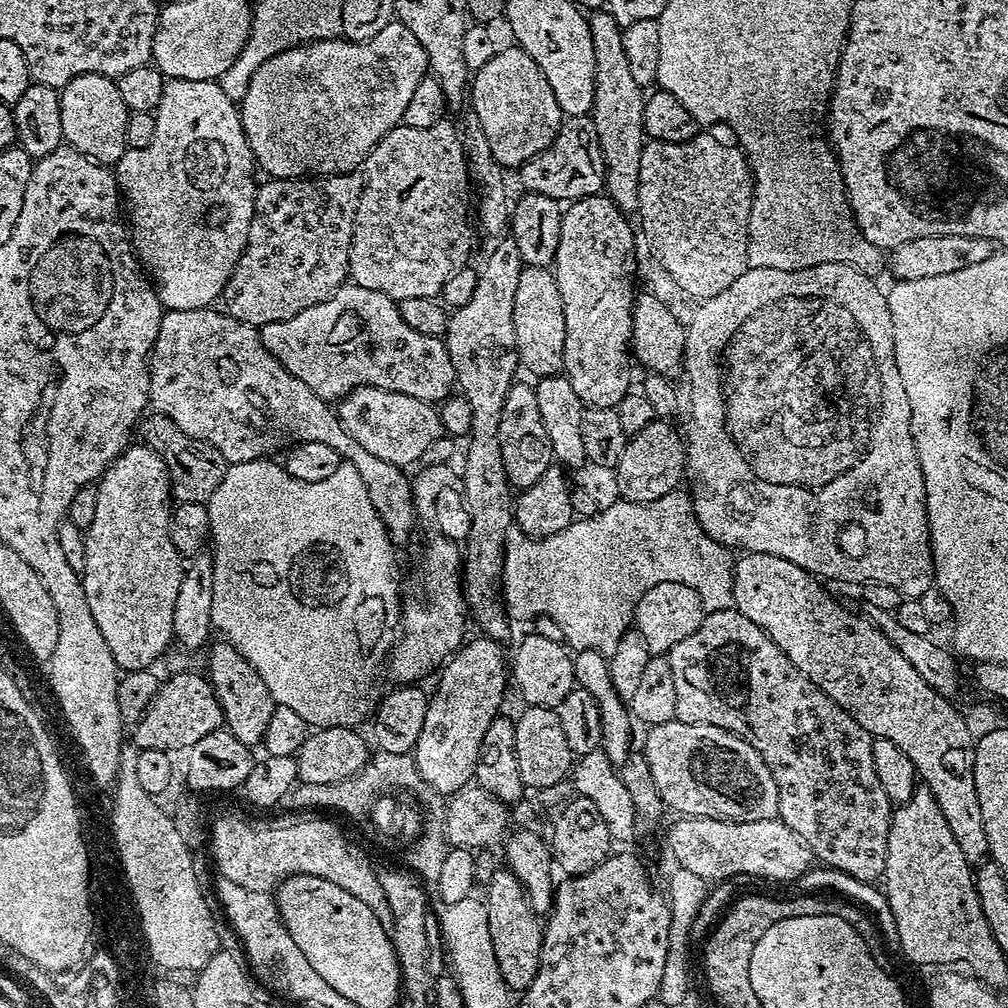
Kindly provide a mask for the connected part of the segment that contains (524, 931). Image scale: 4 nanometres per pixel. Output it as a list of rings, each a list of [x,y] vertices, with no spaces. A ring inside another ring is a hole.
[[[497,867],[495,874],[486,881],[486,888],[488,893],[483,893],[482,899],[486,906],[486,918],[490,922],[494,958],[498,958],[498,970],[502,970],[506,986],[519,994],[530,986],[530,982],[534,982],[534,974],[538,974],[538,958],[544,937],[542,920],[530,906],[522,882],[518,882],[507,867]]]

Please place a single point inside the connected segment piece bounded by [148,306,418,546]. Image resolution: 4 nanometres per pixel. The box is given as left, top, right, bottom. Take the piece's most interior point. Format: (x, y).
(213, 377)

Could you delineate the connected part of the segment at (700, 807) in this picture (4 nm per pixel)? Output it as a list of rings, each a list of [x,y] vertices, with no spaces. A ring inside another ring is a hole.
[[[671,720],[649,727],[648,737],[642,745],[646,762],[649,763],[651,777],[665,809],[680,812],[681,817],[705,816],[715,820],[738,822],[758,822],[774,820],[780,815],[778,810],[778,786],[770,766],[762,762],[762,754],[750,746],[742,737],[735,736],[730,730],[722,730],[713,724],[696,724]]]

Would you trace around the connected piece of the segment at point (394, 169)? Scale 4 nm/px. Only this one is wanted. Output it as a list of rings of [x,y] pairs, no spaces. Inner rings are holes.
[[[445,118],[429,128],[406,126],[401,123],[399,126],[389,130],[372,147],[372,151],[368,154],[368,159],[362,165],[364,189],[362,190],[362,198],[356,207],[356,218],[352,221],[352,245],[350,246],[350,258],[348,259],[348,275],[351,283],[358,286],[366,286],[366,290],[378,290],[397,302],[406,298],[439,297],[440,291],[446,286],[446,282],[451,276],[456,272],[461,272],[469,263],[468,255],[472,252],[472,224],[474,228],[473,217],[471,215],[468,217],[468,184],[470,188],[470,175],[461,133],[458,131],[457,125],[452,125],[450,120]]]

